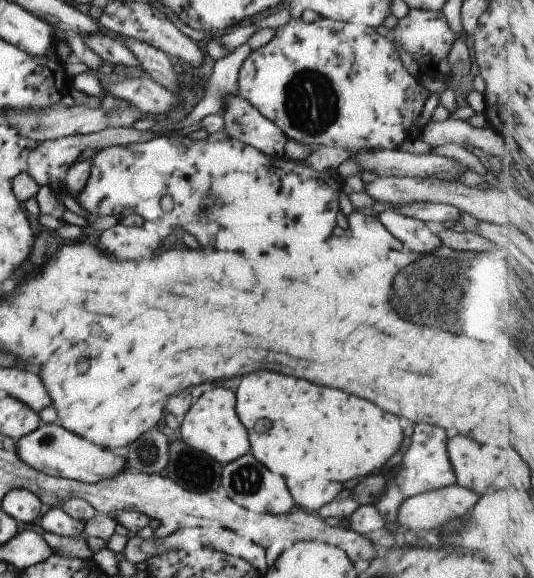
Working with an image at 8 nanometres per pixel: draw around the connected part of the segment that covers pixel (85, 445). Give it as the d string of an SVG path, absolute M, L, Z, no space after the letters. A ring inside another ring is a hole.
M58 423L39 426L30 434L19 438L16 441L16 454L24 464L50 476L74 479L88 484L104 482L128 471L126 456L117 456L108 448L96 447L86 438L66 430Z

